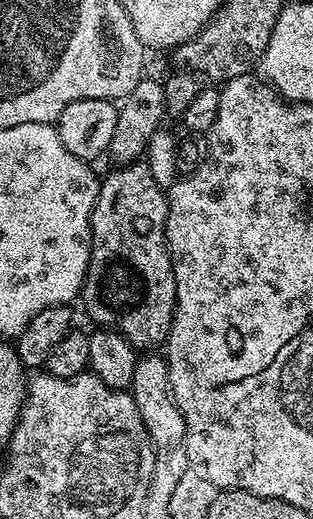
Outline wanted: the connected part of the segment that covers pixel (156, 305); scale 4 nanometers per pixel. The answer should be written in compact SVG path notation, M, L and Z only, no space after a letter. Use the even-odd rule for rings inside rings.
M136 162L133 164L123 164L112 169L114 172L109 177L100 181L97 189L97 201L91 214L91 234L93 235L93 249L89 255L89 265L85 281L81 287L79 297L80 303L85 303L85 312L94 320L94 325L100 326L105 330L112 330L123 334L127 342L131 342L134 348L138 350L153 350L156 344L164 345L169 339L169 327L173 321L173 311L177 305L177 283L173 277L173 263L169 260L169 250L165 246L165 223L167 222L167 210L169 209L169 197L166 189L156 184L152 177L151 170L145 162Z

